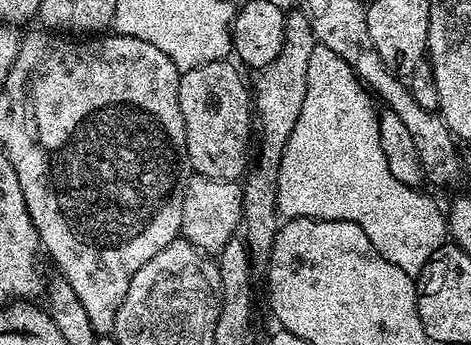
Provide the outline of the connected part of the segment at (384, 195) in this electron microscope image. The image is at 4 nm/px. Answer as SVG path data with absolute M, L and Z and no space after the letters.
M317 44L315 51L311 51L311 63L307 66L307 95L303 95L303 111L299 111L299 123L295 123L295 129L291 131L291 137L287 139L287 145L279 163L277 212L285 219L316 217L319 221L350 221L355 223L359 227L363 227L363 235L367 235L367 239L371 239L375 251L379 251L379 255L383 255L383 259L395 263L399 267L399 271L403 271L407 276L416 278L417 274L423 271L427 259L431 259L431 255L435 255L435 251L440 245L446 244L447 217L443 209L440 209L427 194L421 193L425 191L420 188L407 187L403 183L399 183L399 179L395 179L395 175L391 175L391 170L387 168L387 159L383 159L383 147L379 143L379 123L377 122L379 113L376 108L373 110L373 103L375 104L375 101L370 91L362 85L353 73L352 67L343 59L339 59L339 55L335 55L335 51Z

